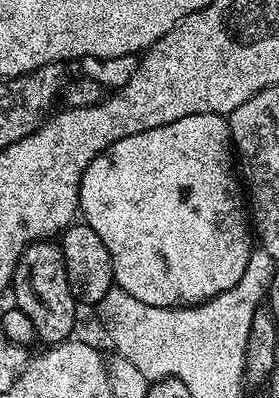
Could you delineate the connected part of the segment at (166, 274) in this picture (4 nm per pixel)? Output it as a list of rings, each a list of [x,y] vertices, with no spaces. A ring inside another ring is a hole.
[[[220,113],[187,115],[183,119],[175,119],[175,123],[167,123],[163,127],[155,127],[151,131],[139,131],[139,135],[127,135],[127,139],[119,139],[108,145],[89,164],[87,171],[81,173],[81,203],[79,209],[83,214],[84,224],[90,225],[95,231],[95,235],[99,235],[99,239],[103,239],[103,247],[107,247],[107,251],[111,255],[113,280],[116,288],[122,289],[124,293],[139,299],[143,303],[151,303],[151,307],[176,309],[178,307],[200,305],[202,301],[207,301],[210,297],[235,287],[235,283],[239,283],[239,275],[243,275],[243,267],[247,267],[249,254],[255,248],[255,241],[251,236],[251,221],[247,216],[247,201],[243,196],[238,174],[235,172],[235,153],[231,148],[229,123]]]

